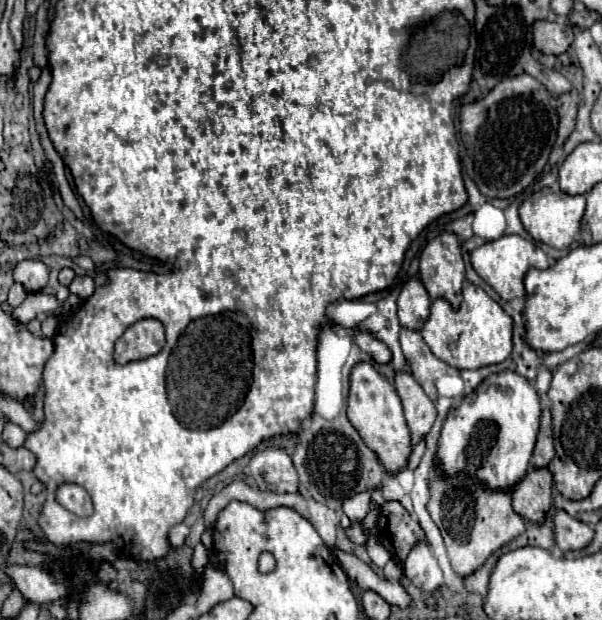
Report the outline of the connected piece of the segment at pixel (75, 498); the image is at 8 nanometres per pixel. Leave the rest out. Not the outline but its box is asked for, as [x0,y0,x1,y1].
[56,483,92,515]

